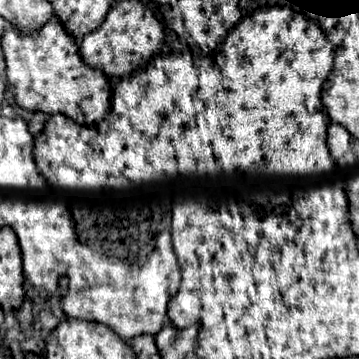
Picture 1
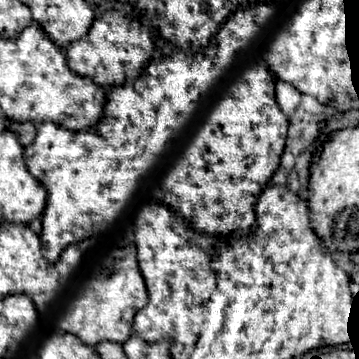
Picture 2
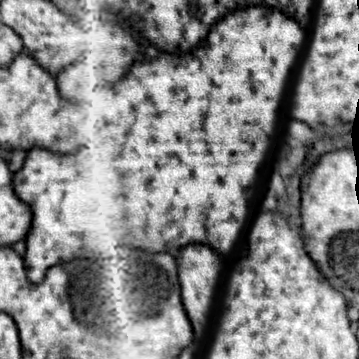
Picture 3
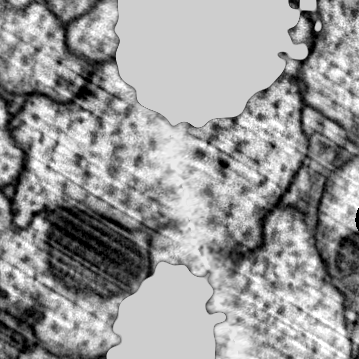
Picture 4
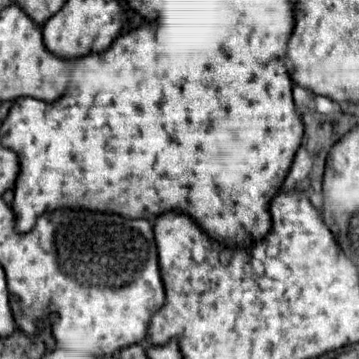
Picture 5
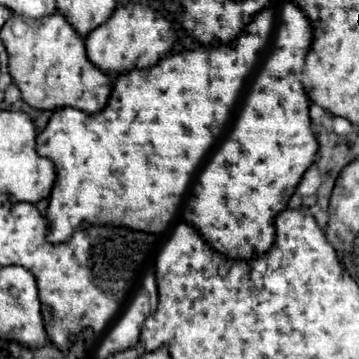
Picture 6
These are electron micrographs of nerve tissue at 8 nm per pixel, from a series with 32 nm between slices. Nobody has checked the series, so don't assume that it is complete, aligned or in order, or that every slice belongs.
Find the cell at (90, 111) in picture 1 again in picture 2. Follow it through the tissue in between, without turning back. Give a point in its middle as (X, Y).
(31, 77)

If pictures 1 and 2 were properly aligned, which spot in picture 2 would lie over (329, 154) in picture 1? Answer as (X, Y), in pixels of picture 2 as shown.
(281, 110)

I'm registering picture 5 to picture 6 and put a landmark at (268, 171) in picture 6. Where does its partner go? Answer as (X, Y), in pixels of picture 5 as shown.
(259, 158)

